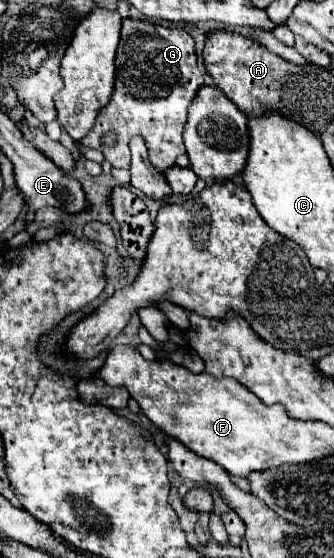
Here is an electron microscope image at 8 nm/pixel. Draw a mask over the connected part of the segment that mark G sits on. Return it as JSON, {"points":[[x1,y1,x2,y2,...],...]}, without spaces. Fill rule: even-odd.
{"points":[[128,18,122,22,122,36,120,36,120,46,116,52,116,86,114,86,114,96,106,108,96,118,96,124,92,130,80,140,80,144,88,148,96,148,104,154,104,158,114,166,114,168,128,168,130,166,130,148,128,142,132,136,142,136,148,148,148,156,154,168,164,172,170,168,176,160,176,156,184,154,184,124,188,122,188,106,192,104,198,88,204,84,204,76,198,68,196,60,196,48,194,48,194,38,190,36,188,30,184,28,164,28,150,24,146,20,134,20],[108,130,114,130,118,134,118,144,114,148,104,148,100,144,100,136]]}

